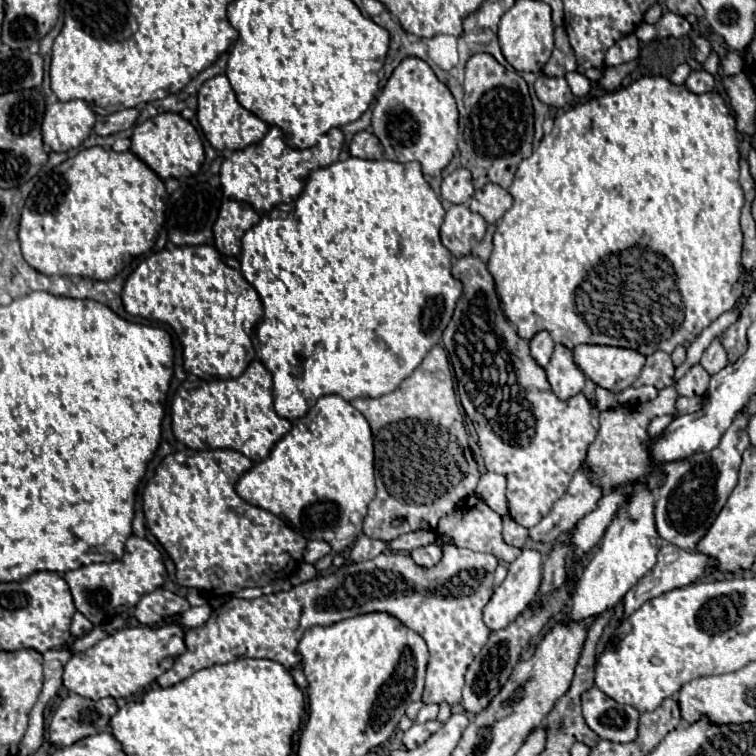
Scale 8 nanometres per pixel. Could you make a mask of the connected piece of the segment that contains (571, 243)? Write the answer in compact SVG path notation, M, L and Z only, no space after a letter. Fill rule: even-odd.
M642 77L626 89L588 99L558 115L554 119L552 133L546 135L538 149L518 165L514 183L508 189L514 203L500 219L494 233L494 249L488 259L488 271L494 277L496 293L500 295L506 319L518 327L518 335L526 341L530 341L536 331L548 331L558 345L568 349L582 343L624 347L642 355L652 355L656 351L672 353L678 345L688 349L692 341L706 327L710 327L710 323L736 307L744 291L746 271L740 261L740 211L744 195L738 183L738 159L736 123L724 99L718 93L692 95L684 85L672 85L664 77Z

